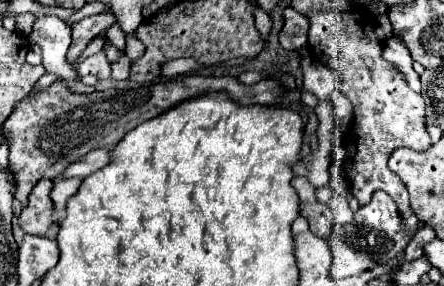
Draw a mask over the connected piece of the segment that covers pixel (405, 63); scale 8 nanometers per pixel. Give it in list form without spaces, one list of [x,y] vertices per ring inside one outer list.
[[[398,36],[386,40],[382,58],[384,58],[386,62],[390,62],[390,64],[404,76],[404,80],[408,82],[408,86],[410,86],[414,92],[420,92],[420,88],[422,88],[420,76],[418,76],[418,72],[412,68],[412,56],[410,56],[408,48],[404,48],[404,42],[398,40]]]

